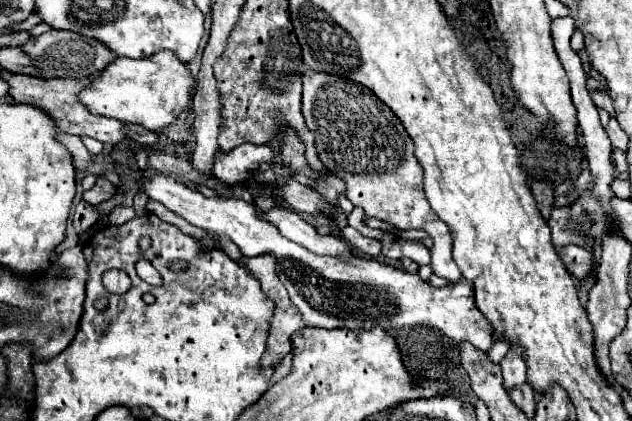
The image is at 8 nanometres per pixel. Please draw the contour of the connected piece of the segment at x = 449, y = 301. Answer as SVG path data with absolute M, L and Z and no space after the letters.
M148 175L146 195L164 203L188 223L210 233L230 237L240 247L244 257L272 255L276 259L276 275L288 289L290 301L302 313L306 327L368 331L378 325L384 331L398 331L402 327L428 325L440 329L446 337L458 343L468 341L480 351L488 351L494 343L492 325L488 325L484 315L474 305L472 281L466 281L466 287L434 287L428 281L422 281L418 275L410 275L384 261L364 257L358 251L352 251L348 259L342 255L316 255L310 249L286 239L274 223L266 221L256 211L254 203L226 197L204 197L202 193L168 175Z

